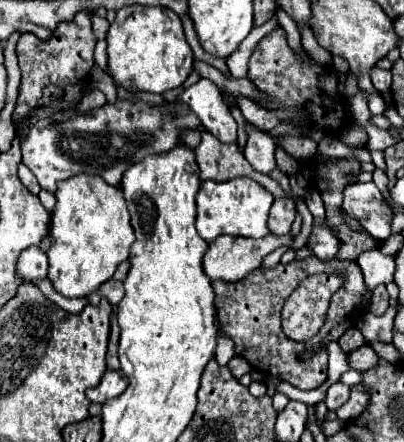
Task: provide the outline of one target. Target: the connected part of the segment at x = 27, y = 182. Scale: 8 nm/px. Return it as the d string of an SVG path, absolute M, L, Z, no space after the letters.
M22 162L18 166L18 176L22 184L34 195L41 191L34 174Z

